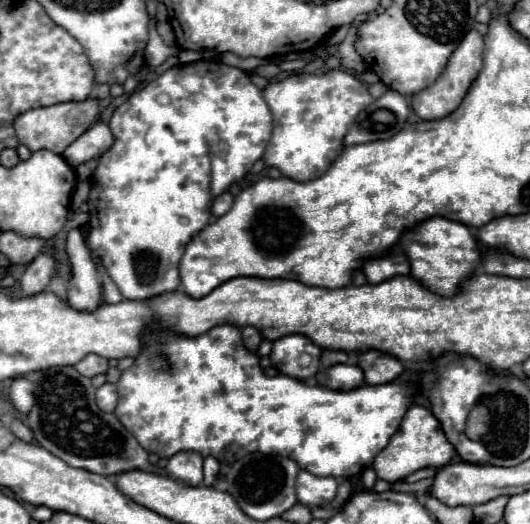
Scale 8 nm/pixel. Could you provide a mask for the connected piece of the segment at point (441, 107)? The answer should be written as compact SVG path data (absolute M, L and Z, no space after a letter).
M471 29L471 31L463 37L463 41L461 41L459 47L455 49L455 53L451 55L449 65L447 65L447 69L443 71L443 75L441 75L431 87L427 87L427 89L423 89L421 93L413 95L413 101L411 101L413 111L415 111L421 119L425 119L425 121L435 121L435 119L447 117L449 113L453 113L453 111L459 107L459 103L461 103L463 97L467 95L471 83L473 83L475 77L479 75L481 67L483 67L483 37L481 37L475 29Z

